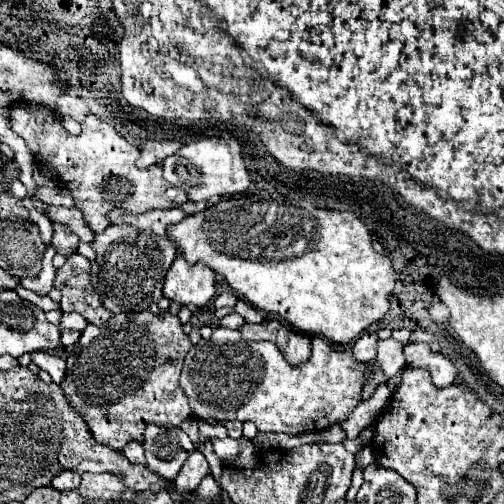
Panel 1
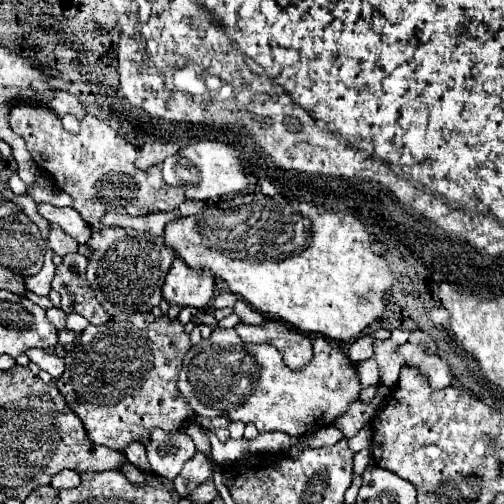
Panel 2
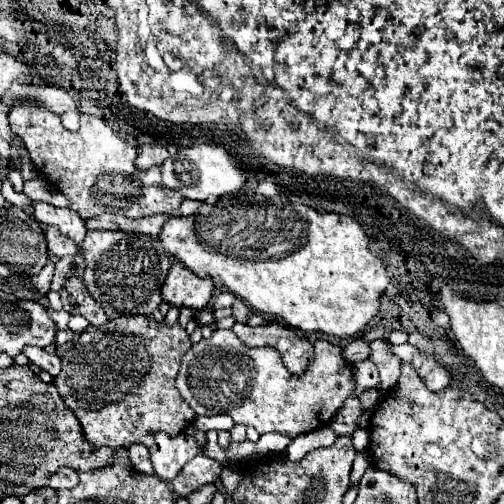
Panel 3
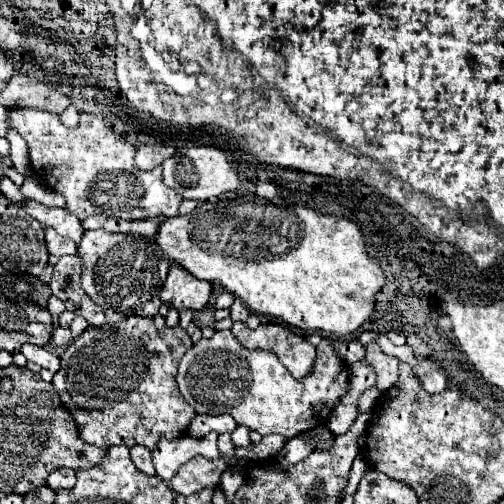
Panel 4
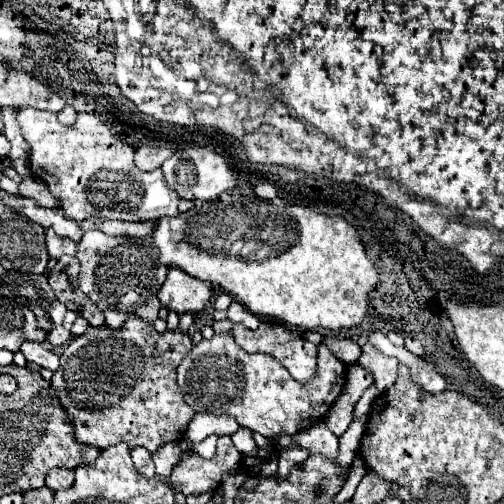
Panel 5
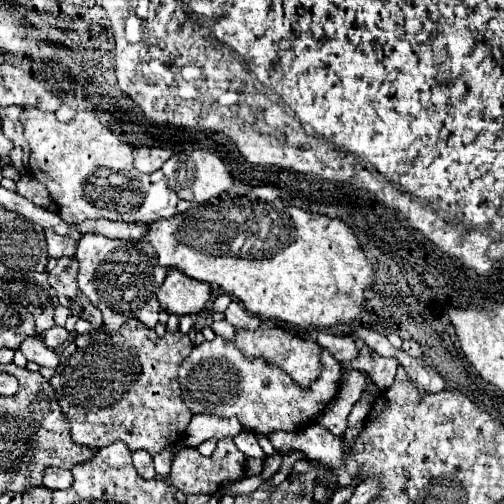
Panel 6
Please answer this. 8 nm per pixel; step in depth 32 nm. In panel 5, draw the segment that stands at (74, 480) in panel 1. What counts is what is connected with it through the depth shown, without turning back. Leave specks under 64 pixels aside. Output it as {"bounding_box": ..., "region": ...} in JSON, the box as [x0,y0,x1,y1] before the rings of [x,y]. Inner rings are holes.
{"bounding_box":[46,468,74,490],"region":[[[54,468],[46,476],[46,486],[50,490],[60,490],[60,488],[70,488],[74,484],[74,470],[68,468]]]}

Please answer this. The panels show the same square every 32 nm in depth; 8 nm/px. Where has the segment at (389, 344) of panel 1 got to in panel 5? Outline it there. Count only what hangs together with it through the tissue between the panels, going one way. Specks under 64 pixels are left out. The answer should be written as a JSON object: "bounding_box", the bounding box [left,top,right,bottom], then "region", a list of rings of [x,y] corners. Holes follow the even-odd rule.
{"bounding_box":[358,344,398,392],"region":[[[364,344],[364,354],[358,360],[360,366],[368,368],[374,374],[374,384],[380,392],[388,390],[394,382],[396,382],[396,372],[398,372],[398,360],[396,358],[388,358],[382,352],[378,352],[378,348],[374,348],[372,344]]]}

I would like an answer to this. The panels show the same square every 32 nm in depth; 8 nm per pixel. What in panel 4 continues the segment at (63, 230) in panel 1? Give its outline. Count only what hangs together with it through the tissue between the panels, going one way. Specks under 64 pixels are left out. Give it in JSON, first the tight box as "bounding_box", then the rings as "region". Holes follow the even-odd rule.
{"bounding_box":[46,228,76,256],"region":[[[46,228],[46,246],[52,256],[64,256],[64,254],[76,254],[74,240],[68,240],[60,236],[54,228]]]}

